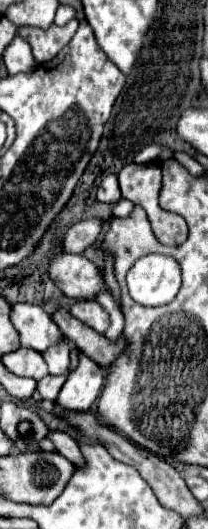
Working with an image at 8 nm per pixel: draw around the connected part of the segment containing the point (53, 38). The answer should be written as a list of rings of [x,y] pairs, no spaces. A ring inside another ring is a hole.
[[[72,19],[67,25],[57,27],[51,25],[49,29],[39,27],[19,27],[19,35],[33,47],[33,55],[37,63],[50,61],[61,51],[74,36],[79,22]]]

